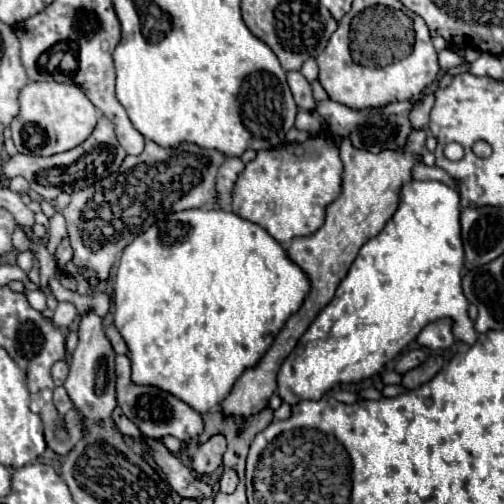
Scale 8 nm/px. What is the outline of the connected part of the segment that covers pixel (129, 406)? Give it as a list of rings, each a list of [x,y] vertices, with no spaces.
[[[117,356],[115,358],[117,364],[117,402],[123,410],[123,414],[149,438],[157,438],[161,440],[163,436],[171,434],[179,440],[189,440],[195,438],[197,434],[201,434],[203,430],[203,420],[201,414],[191,410],[185,402],[181,402],[179,398],[175,398],[173,394],[167,394],[159,388],[153,386],[135,386],[131,382],[131,362],[127,356]]]

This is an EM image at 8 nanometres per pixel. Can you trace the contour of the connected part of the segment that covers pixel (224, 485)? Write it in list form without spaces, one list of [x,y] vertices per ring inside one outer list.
[[[225,470],[221,480],[219,480],[219,486],[221,486],[223,494],[233,494],[235,488],[237,488],[237,474],[235,474],[235,470]]]

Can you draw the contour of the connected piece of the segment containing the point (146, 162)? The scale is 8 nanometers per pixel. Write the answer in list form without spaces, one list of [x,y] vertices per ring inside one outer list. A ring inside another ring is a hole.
[[[147,140],[143,154],[127,156],[115,174],[95,182],[95,186],[71,194],[71,202],[63,210],[63,216],[75,250],[73,262],[97,272],[101,282],[95,290],[105,290],[105,280],[115,258],[155,222],[171,212],[213,206],[215,174],[223,160],[225,156],[217,150],[203,150],[195,144],[183,144],[177,146],[177,150],[171,150]]]

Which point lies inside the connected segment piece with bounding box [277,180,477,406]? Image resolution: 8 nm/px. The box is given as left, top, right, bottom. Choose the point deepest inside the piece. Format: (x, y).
(409, 275)

